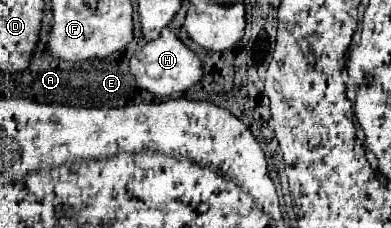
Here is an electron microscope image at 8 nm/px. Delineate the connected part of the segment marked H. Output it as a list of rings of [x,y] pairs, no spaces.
[[[164,28],[158,40],[142,46],[132,56],[130,70],[132,70],[138,86],[156,96],[170,96],[176,92],[186,92],[186,90],[194,88],[204,76],[202,60],[186,44],[182,44],[182,40],[176,36],[176,32],[172,28]]]

